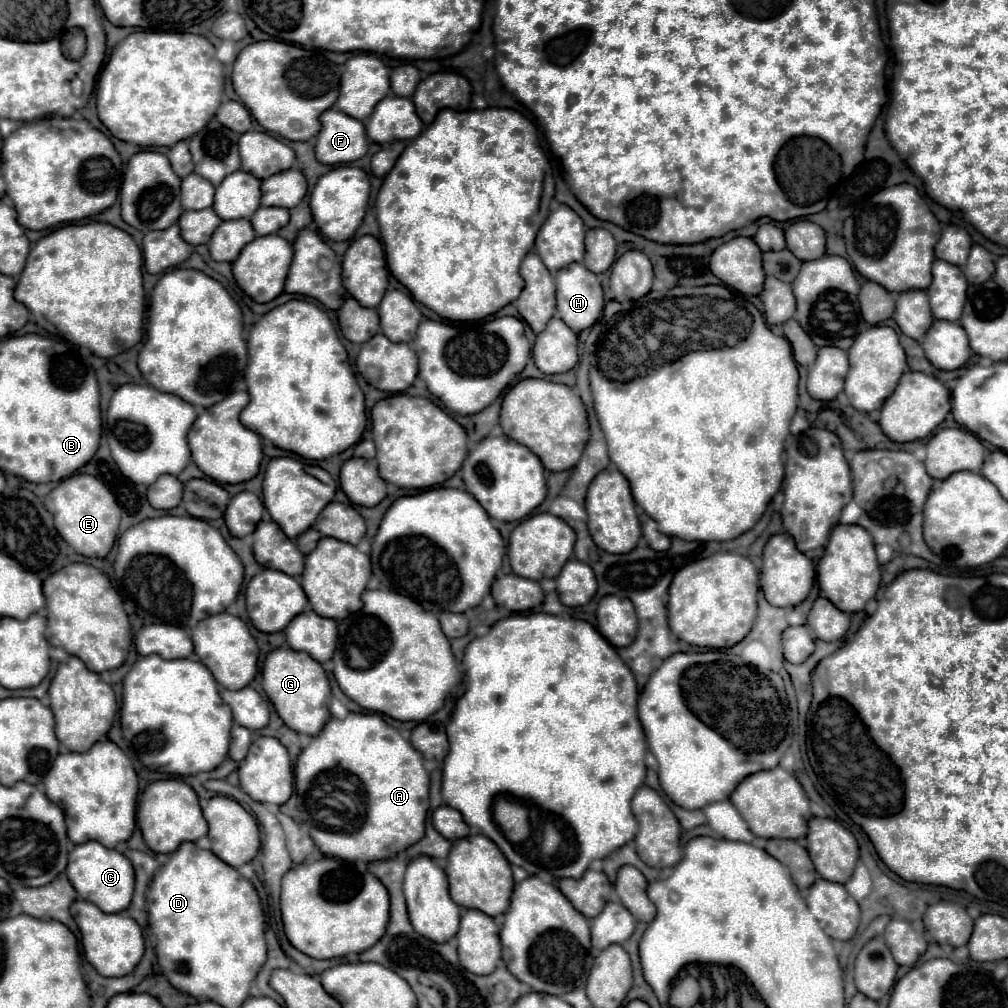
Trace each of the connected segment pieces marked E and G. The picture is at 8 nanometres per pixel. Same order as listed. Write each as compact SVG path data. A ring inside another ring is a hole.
M74 474L60 482L44 500L44 506L54 516L56 530L82 556L106 558L112 550L120 524L120 506L116 497L101 479L90 474Z
M272 650L262 668L262 688L266 696L270 698L278 716L284 720L284 724L300 734L310 734L316 736L320 728L326 724L330 718L328 704L330 704L330 684L324 668L320 662L312 660L306 652L296 652L296 650Z

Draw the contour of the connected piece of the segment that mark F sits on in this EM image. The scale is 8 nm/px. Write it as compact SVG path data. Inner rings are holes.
M330 108L320 116L322 130L316 136L316 158L326 166L346 164L362 158L368 150L364 124L352 116Z

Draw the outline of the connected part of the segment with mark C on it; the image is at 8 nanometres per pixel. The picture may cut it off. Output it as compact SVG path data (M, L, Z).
M84 842L78 844L70 854L68 854L68 868L66 876L76 888L76 892L96 904L102 912L122 912L130 906L132 902L132 892L134 892L134 872L130 860L110 848L104 848L98 842Z

